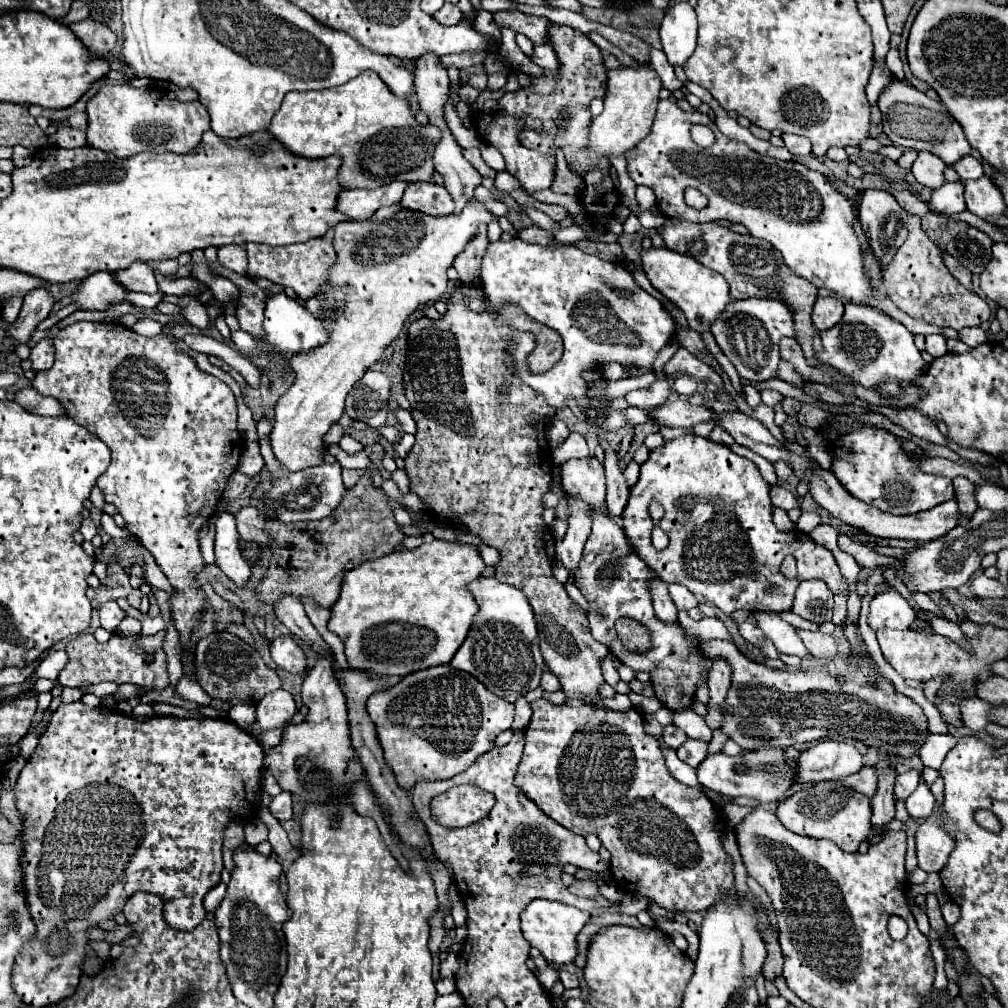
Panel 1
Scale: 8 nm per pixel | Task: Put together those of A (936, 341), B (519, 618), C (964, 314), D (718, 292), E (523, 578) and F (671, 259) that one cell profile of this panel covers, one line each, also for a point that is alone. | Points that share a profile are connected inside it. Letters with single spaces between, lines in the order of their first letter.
A
B
C
D F
E

